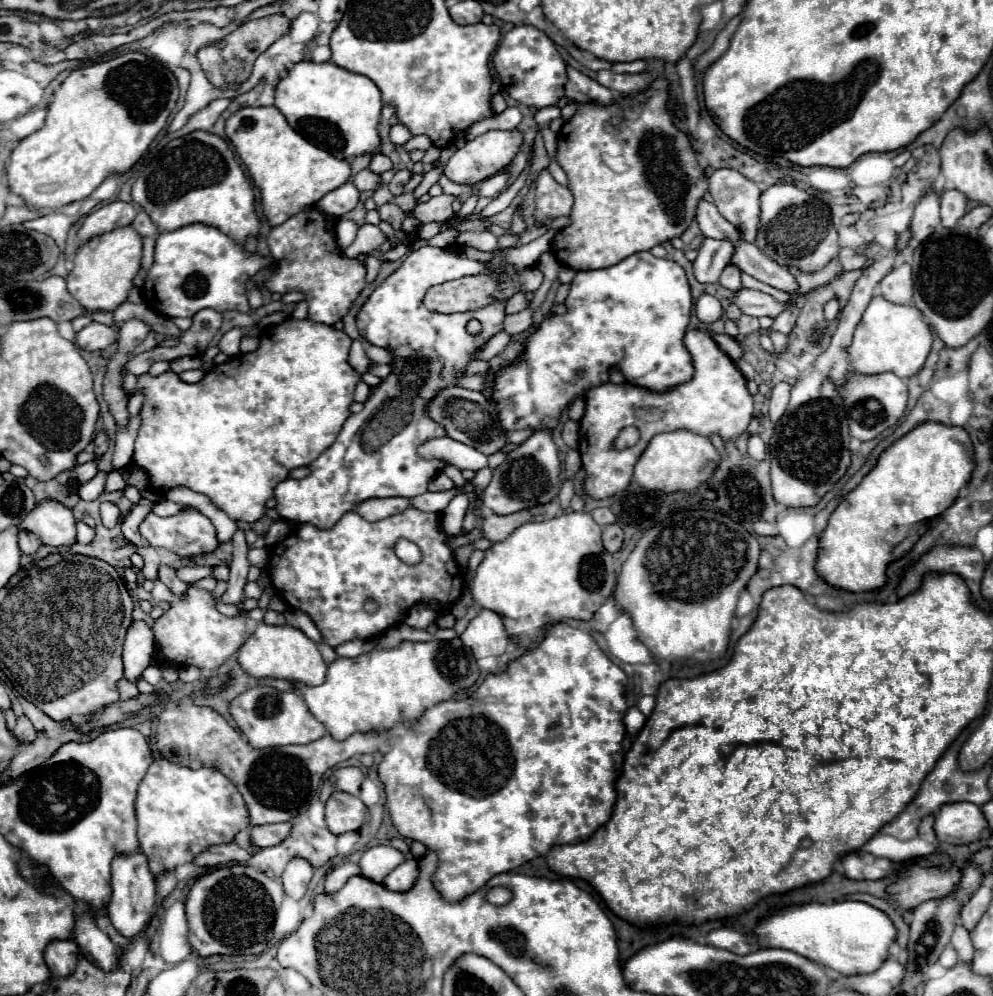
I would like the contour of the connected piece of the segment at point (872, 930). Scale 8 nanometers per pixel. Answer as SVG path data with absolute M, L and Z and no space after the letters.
M845 900L835 904L811 902L783 908L759 922L755 936L761 948L785 948L833 968L843 976L857 976L871 974L889 960L889 946L897 940L897 928L883 910L865 902Z

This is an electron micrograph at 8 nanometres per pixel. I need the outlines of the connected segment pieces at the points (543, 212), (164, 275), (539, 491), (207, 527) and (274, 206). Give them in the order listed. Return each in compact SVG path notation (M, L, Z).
M547 170L535 182L535 224L549 224L553 218L569 216L573 208L573 194L567 186L557 184Z
M189 224L175 232L159 234L155 242L155 262L143 284L143 298L149 308L169 318L195 316L203 308L213 308L217 312L239 310L250 313L247 282L265 264L265 258L247 254L217 228Z
M539 430L529 440L513 448L505 458L505 462L493 470L493 478L489 486L483 490L481 502L487 510L499 516L507 516L539 504L547 504L559 496L561 490L559 474L561 474L561 462L557 456L557 448L551 440L551 432Z
M189 508L189 510L185 510L185 512L181 512L181 514L173 516L173 518L161 518L161 516L149 514L141 522L139 532L153 548L171 550L181 558L197 558L197 556L203 556L203 554L209 554L209 552L217 550L217 546L219 546L215 526L211 524L211 520L207 516L197 512L195 508Z
M275 106L237 110L225 122L225 132L261 190L261 206L271 226L279 226L293 214L315 206L327 192L351 178L351 168L345 160L337 160L299 136Z

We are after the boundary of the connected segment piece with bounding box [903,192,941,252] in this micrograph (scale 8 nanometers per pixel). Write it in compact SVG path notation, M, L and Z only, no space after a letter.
M927 192L921 202L915 206L913 216L911 216L911 240L907 244L907 248L903 252L913 252L915 248L919 248L919 244L923 240L927 240L927 236L931 236L931 232L935 232L935 228L941 224L939 218L939 194L937 192Z

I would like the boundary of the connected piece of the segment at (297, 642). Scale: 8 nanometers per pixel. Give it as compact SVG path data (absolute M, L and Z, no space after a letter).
M259 624L257 630L249 636L249 640L239 648L237 662L249 676L255 678L285 678L293 682L301 682L305 686L319 686L325 680L327 664L323 662L319 648L311 642L301 630L291 626L269 626Z

